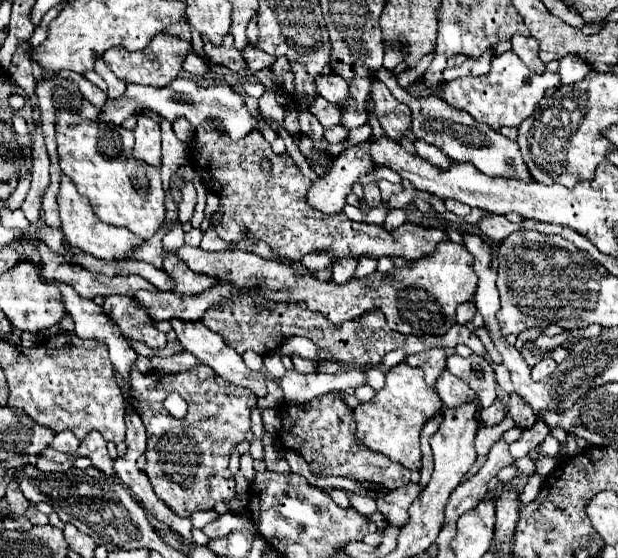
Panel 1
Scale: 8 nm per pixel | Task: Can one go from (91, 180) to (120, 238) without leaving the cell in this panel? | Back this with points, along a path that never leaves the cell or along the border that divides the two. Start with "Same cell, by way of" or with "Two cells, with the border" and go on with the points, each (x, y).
Two cells, with the border (72, 181), (77, 190), (89, 199), (94, 215), (101, 222), (111, 226), (126, 228), (140, 239)

